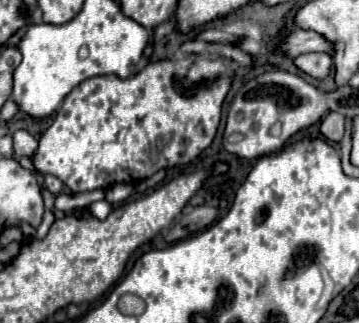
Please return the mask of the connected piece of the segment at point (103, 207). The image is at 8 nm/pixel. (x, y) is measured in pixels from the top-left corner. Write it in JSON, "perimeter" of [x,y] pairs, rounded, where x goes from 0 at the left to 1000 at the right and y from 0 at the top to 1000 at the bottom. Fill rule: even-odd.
{"perimeter":[[[270,622],[270,628],[253,628],[253,635],[248,635],[248,653],[253,653],[253,666],[265,666],[270,678],[292,678],[292,672],[304,666],[304,653],[309,653],[309,635],[304,635],[298,622]]]}

